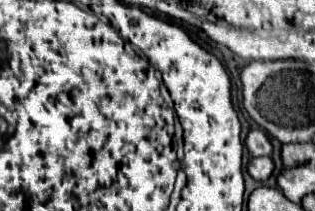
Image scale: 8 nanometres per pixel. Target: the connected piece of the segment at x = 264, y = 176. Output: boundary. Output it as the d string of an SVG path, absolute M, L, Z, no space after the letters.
M255 157L255 159L251 159L249 161L249 165L247 165L247 171L249 171L249 175L253 177L253 179L257 179L257 181L267 181L269 177L271 177L271 173L273 173L273 159L271 157Z

